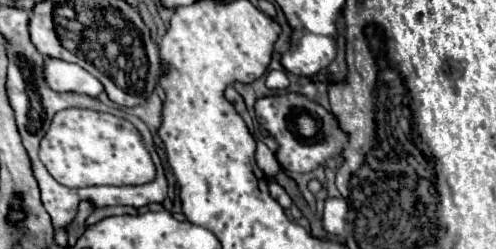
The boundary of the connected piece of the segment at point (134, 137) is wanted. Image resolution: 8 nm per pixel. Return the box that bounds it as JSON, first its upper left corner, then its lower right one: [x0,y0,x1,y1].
[39,109,155,187]

